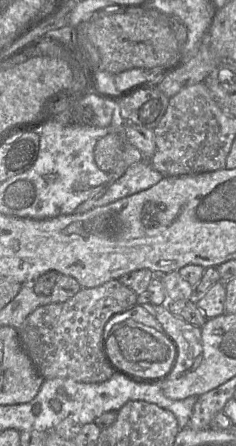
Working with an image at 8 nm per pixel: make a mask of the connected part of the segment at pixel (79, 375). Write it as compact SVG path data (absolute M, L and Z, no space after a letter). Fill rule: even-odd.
M118 279L93 288L81 288L63 303L38 307L17 330L20 344L45 379L70 378L83 383L102 383L113 375L101 350L101 338L108 320L117 312L136 305L138 294Z

